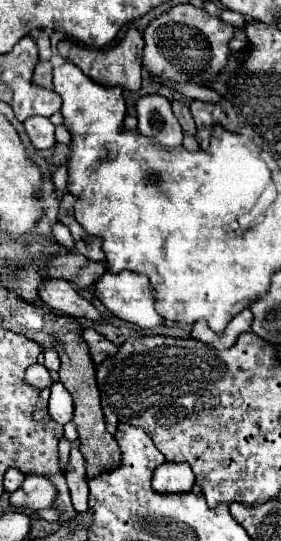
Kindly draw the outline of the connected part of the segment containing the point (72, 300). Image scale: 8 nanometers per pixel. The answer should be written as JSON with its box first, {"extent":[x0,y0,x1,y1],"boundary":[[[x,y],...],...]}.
{"extent":[39,279,103,321],"boundary":[[[49,279],[41,289],[39,289],[39,297],[55,311],[69,315],[69,317],[83,317],[83,319],[91,319],[91,321],[101,321],[103,313],[89,303],[87,299],[83,299],[67,281],[63,279]]]}

